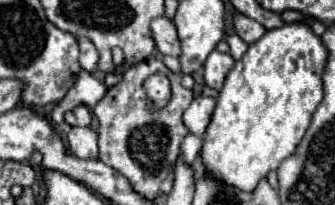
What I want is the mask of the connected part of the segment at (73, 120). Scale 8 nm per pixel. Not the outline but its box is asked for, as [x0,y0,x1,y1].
[64,106,92,126]

